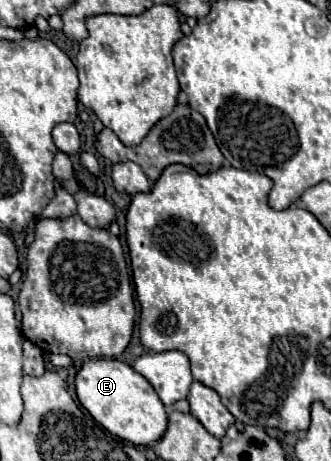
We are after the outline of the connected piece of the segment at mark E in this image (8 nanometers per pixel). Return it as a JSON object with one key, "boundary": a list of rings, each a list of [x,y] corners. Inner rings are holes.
{"boundary":[[[88,359],[76,373],[76,393],[86,411],[112,435],[134,445],[150,445],[166,431],[166,411],[152,385],[118,359]]]}

